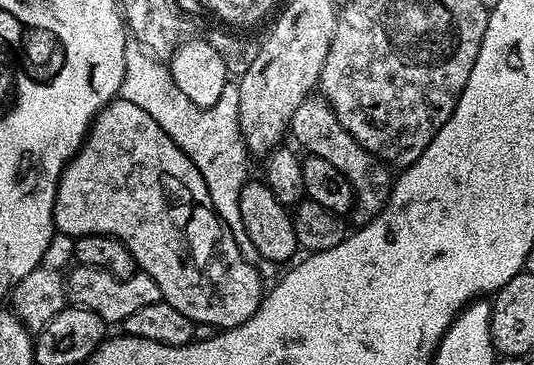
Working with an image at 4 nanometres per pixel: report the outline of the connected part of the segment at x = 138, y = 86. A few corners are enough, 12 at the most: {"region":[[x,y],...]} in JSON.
{"region":[[126,41],[121,99],[148,110],[192,158],[209,204],[242,234],[248,153],[240,94],[228,82],[211,108],[176,86],[169,67]]}

